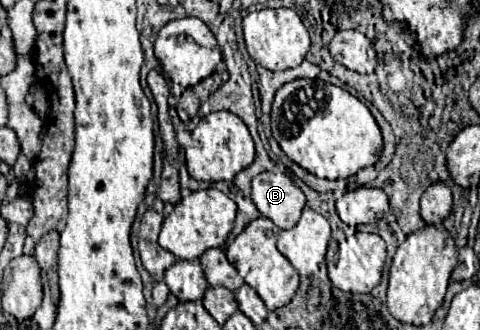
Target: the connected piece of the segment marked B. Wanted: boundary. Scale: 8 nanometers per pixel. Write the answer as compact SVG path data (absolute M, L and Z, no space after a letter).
M259 173L253 177L251 199L259 213L279 229L291 229L305 207L303 191L285 173Z

